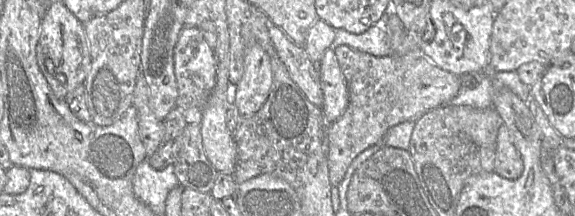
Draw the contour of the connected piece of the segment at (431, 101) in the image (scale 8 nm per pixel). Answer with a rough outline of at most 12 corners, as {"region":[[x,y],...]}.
{"region":[[420,51],[334,52],[349,103],[327,123],[332,186],[389,128],[449,104]]}

